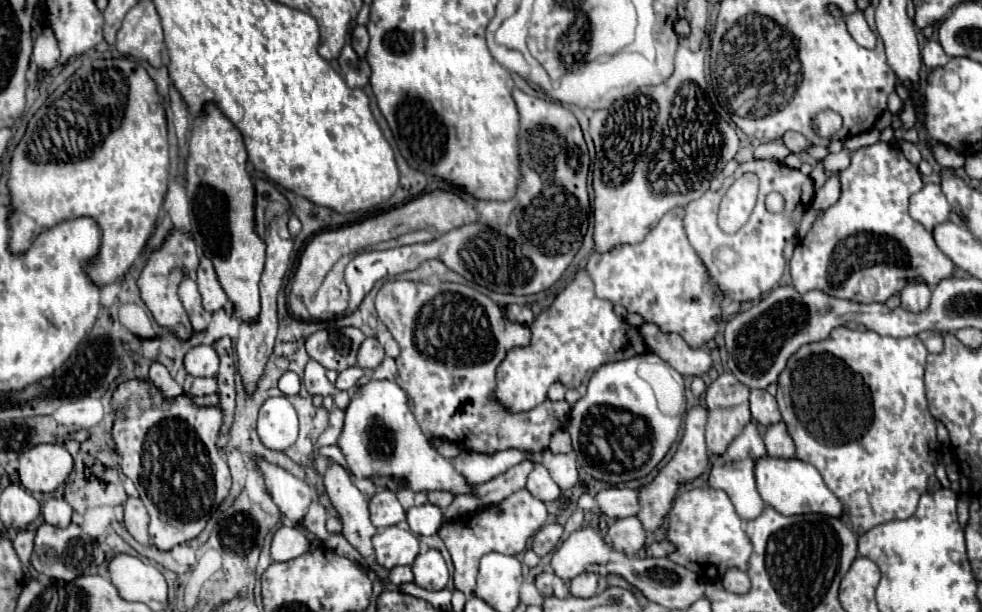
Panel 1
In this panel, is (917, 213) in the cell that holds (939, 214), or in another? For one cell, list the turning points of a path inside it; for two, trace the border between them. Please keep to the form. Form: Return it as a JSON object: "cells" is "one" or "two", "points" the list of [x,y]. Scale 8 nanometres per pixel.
{"cells":"one","points":[[936,211],[924,206]]}

